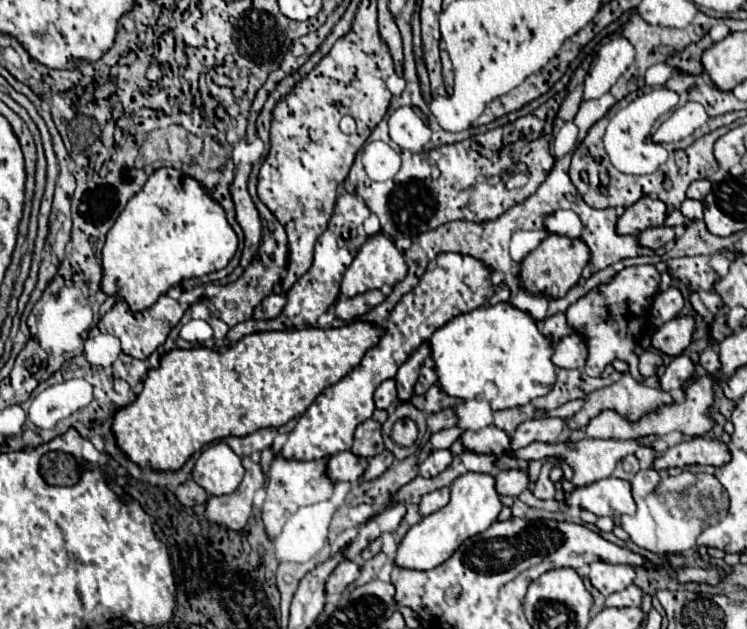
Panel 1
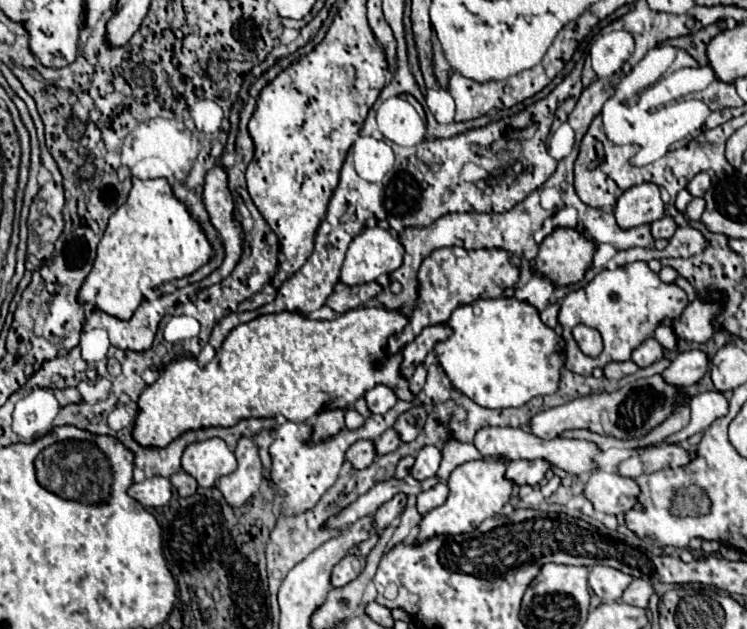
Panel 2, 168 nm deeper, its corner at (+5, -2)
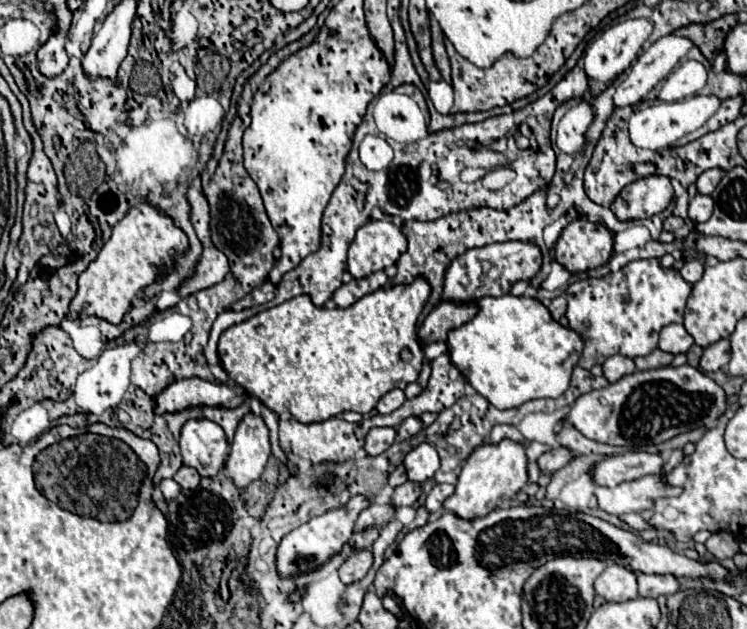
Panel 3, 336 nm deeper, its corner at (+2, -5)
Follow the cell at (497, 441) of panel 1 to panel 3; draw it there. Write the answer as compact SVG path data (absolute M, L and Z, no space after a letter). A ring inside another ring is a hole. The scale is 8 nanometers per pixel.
M495 425L491 435L489 435L489 441L491 443L499 443L501 439L513 439L513 441L519 441L519 443L525 443L523 435L513 427L513 425Z

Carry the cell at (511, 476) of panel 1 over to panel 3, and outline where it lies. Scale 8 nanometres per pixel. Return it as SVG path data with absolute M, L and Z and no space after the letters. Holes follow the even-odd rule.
M557 447L539 457L539 467L553 473L553 471L565 467L569 461L571 461L571 451L567 447Z

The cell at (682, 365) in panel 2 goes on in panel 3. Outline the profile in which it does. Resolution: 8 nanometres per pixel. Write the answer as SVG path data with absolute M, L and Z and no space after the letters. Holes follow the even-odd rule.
M721 339L709 345L701 357L703 371L719 371L729 363L729 339Z

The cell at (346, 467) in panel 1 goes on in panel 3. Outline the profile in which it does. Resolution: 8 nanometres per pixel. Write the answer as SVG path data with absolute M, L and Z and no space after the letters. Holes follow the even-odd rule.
M373 427L365 437L365 451L369 455L379 455L395 443L397 431L393 427Z

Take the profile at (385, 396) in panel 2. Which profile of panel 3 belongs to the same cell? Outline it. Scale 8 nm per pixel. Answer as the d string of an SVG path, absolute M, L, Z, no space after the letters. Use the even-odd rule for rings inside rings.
M391 389L389 393L385 393L379 403L377 403L377 411L379 413L393 413L397 407L401 407L405 401L405 393L401 389Z

